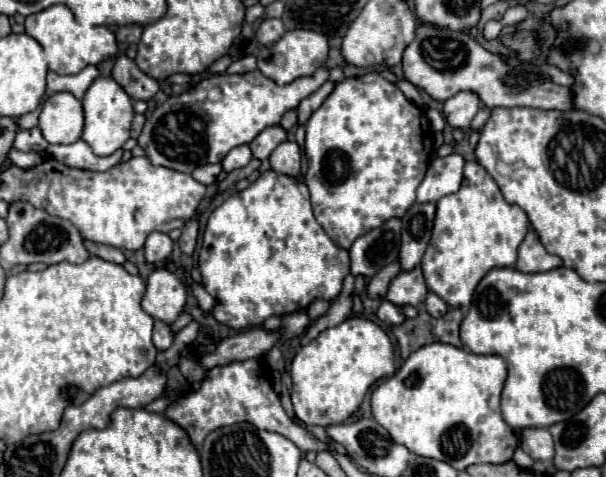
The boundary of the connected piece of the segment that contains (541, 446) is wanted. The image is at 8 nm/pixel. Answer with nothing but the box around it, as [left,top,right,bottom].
[519,429,553,461]

